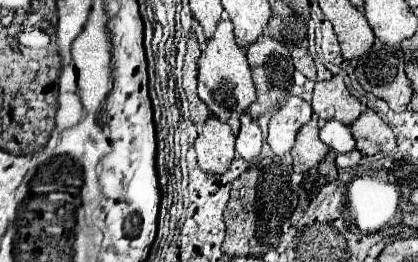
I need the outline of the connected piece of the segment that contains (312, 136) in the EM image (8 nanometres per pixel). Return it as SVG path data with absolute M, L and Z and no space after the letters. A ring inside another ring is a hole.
M312 114L312 120L300 128L296 136L296 144L290 154L294 158L294 172L300 172L300 174L318 166L328 154L326 144L318 138L318 116L316 114Z

